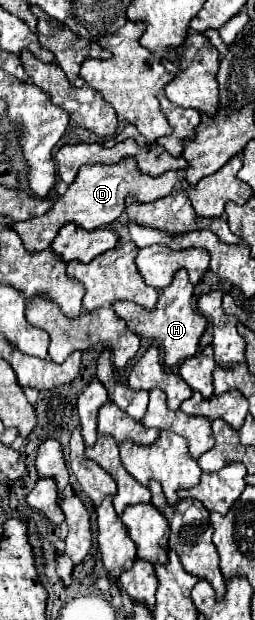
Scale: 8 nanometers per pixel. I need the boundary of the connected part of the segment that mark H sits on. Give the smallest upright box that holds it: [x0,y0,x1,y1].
[111,270,207,368]

